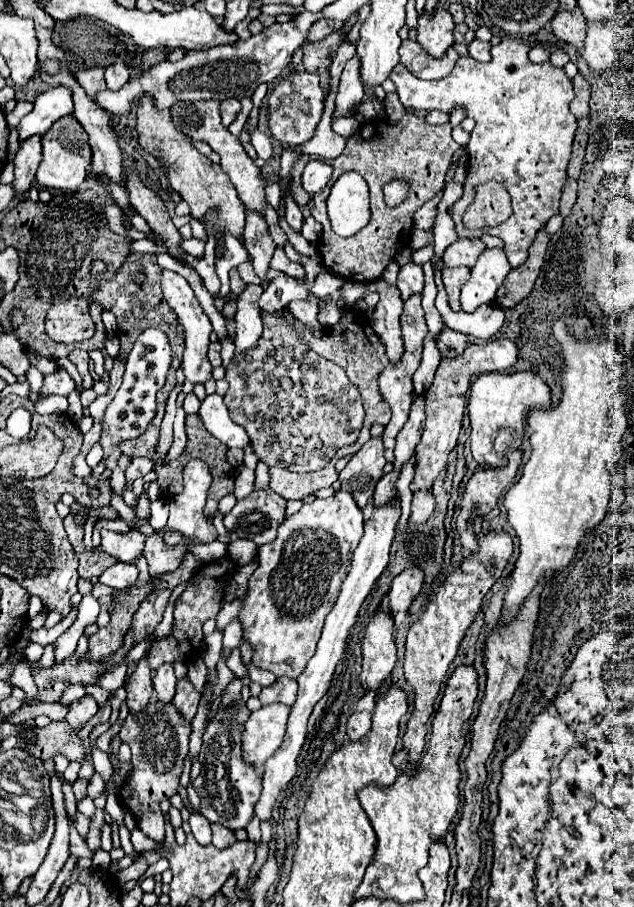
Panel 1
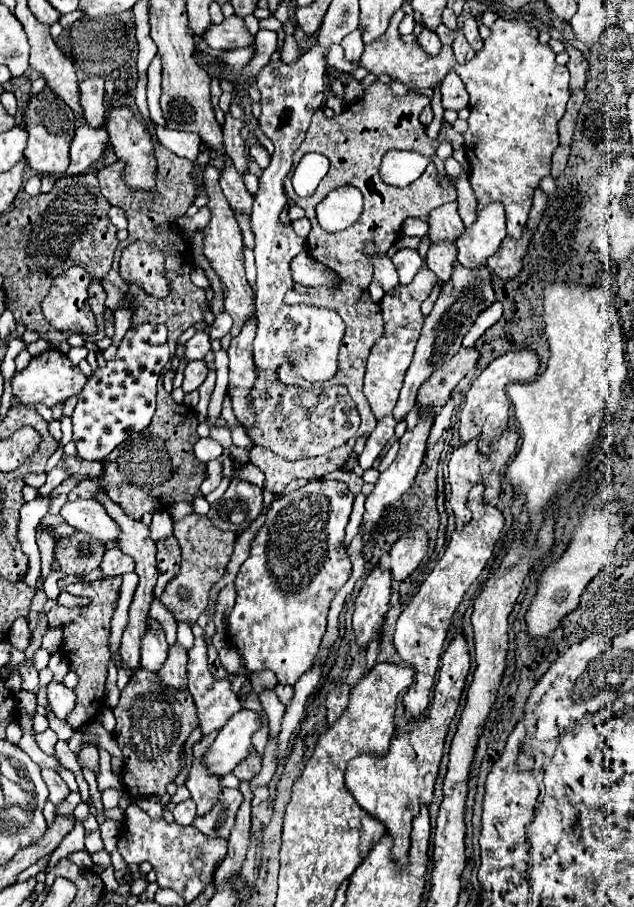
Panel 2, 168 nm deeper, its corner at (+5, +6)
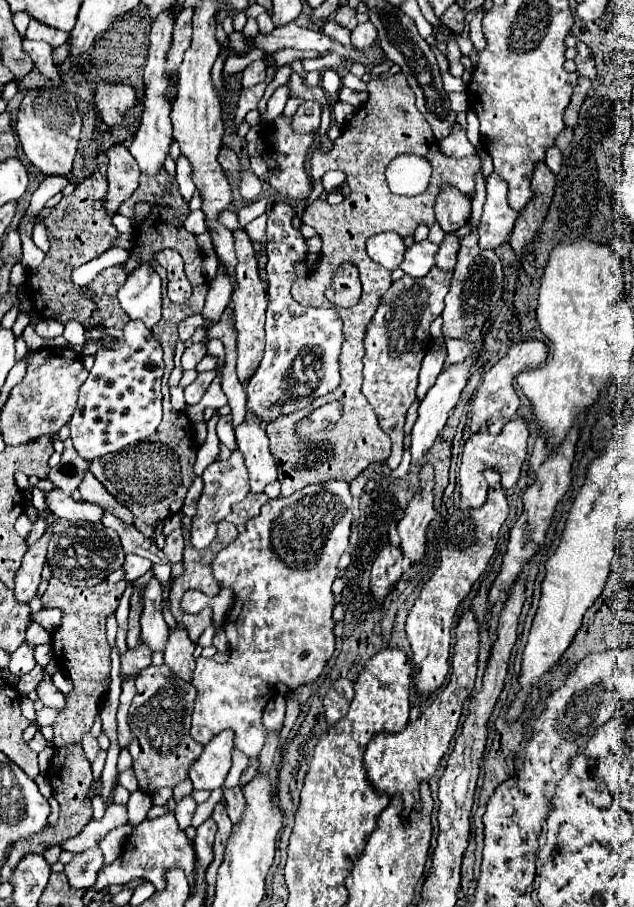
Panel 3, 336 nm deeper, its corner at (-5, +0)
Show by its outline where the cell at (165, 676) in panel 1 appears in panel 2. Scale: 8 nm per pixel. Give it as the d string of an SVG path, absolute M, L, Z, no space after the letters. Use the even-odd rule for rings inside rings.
M148 627L144 639L142 639L142 667L152 671L152 673L160 673L160 669L164 667L164 657L168 655L168 643L164 639L164 631L152 631Z

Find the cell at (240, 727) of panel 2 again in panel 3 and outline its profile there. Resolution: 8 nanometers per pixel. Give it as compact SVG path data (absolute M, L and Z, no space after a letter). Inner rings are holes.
M222 731L210 743L204 745L202 755L196 759L196 763L190 765L188 777L194 785L194 789L218 789L228 769L232 767L232 747L234 747L234 733Z

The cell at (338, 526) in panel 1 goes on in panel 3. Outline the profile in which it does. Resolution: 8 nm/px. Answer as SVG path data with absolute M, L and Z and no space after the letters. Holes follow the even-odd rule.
M326 481L308 485L294 495L268 499L262 505L260 515L246 523L246 531L212 559L212 575L218 579L220 587L234 591L234 605L224 625L230 645L228 661L220 665L212 658L200 656L195 660L192 685L196 687L196 701L190 735L198 743L206 745L214 735L230 729L234 731L234 745L244 755L258 757L267 737L262 716L266 705L275 696L276 683L284 681L294 689L318 679L336 645L332 621L332 583L338 575L336 563L348 547L352 519L352 495L348 483Z

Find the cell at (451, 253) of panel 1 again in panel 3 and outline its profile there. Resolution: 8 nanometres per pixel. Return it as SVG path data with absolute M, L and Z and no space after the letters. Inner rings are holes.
M442 187L442 193L434 203L434 213L444 233L458 231L468 223L470 199L462 195L462 191L458 191L456 187Z

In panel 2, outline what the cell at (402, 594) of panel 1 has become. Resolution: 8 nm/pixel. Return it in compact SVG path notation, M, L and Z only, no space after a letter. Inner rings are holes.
M420 527L408 531L404 537L400 537L392 545L392 549L390 549L392 577L396 583L402 583L404 579L408 579L412 575L412 571L424 559L426 547L428 547L428 537L426 537L426 531Z

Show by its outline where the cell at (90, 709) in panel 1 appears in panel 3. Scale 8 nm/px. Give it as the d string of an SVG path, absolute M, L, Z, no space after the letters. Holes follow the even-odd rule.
M42 681L36 687L38 699L46 705L46 707L54 707L54 709L62 709L66 705L66 695L62 695L50 681Z

